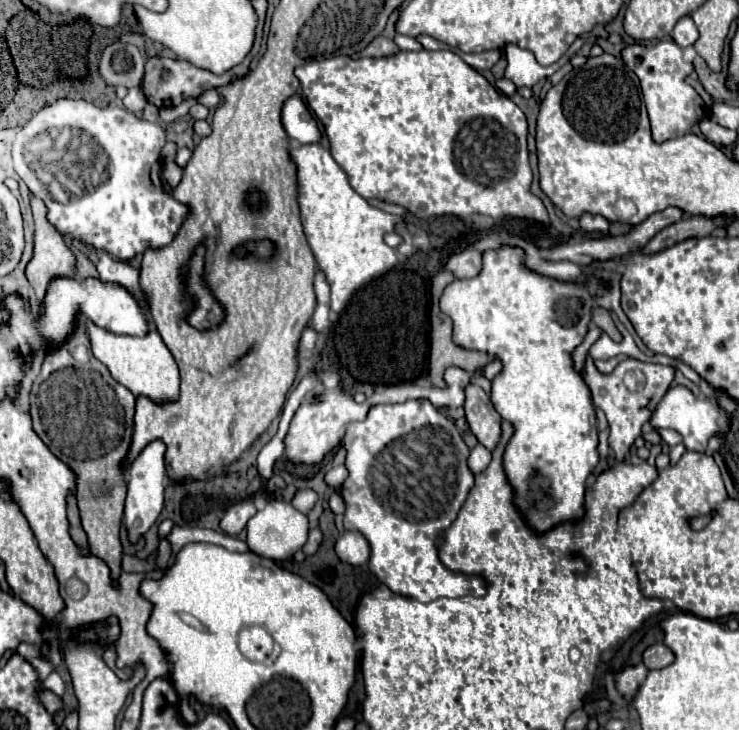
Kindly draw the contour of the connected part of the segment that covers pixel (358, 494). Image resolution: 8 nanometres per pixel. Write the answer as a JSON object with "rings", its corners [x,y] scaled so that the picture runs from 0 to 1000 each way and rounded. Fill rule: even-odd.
{"rings":[[[570,545],[570,551],[551,548],[540,553],[516,553],[502,559],[497,575],[470,581],[464,608],[470,616],[467,638],[472,644],[472,655],[461,666],[461,682],[467,688],[467,726],[483,726],[499,742],[502,784],[532,811],[567,825],[583,825],[599,816],[618,819],[659,814],[659,797],[651,789],[610,784],[599,775],[589,751],[594,732],[613,718],[640,666],[640,649],[632,641],[635,614],[629,611],[621,589],[616,592],[613,575],[591,562],[578,545]]]}

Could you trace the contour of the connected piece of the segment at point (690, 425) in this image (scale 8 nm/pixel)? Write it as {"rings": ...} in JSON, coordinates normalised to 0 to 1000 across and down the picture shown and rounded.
{"rings":[[[911,529],[905,532],[905,537],[897,542],[897,548],[892,551],[892,556],[886,559],[884,570],[881,570],[881,581],[894,589],[894,586],[908,586],[908,589],[916,589],[922,597],[924,597],[924,608],[930,616],[938,616],[938,619],[954,619],[957,614],[957,605],[959,600],[965,597],[978,597],[978,586],[976,586],[976,573],[978,573],[978,564],[976,559],[970,556],[968,548],[962,545],[943,545],[932,532],[927,529]]]}

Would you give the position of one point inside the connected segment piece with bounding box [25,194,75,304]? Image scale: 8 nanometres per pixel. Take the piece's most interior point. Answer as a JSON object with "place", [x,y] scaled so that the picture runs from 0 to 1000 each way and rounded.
{"place":[69,352]}

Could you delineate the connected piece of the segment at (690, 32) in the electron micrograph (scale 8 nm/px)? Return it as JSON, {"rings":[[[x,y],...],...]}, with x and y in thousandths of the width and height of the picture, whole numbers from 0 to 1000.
{"rings":[[[924,22],[924,25],[913,33],[913,38],[911,38],[911,55],[913,55],[922,66],[927,66],[927,63],[940,60],[943,52],[946,52],[946,44],[943,44],[943,36],[940,36],[938,25],[935,25],[935,22]]]}

